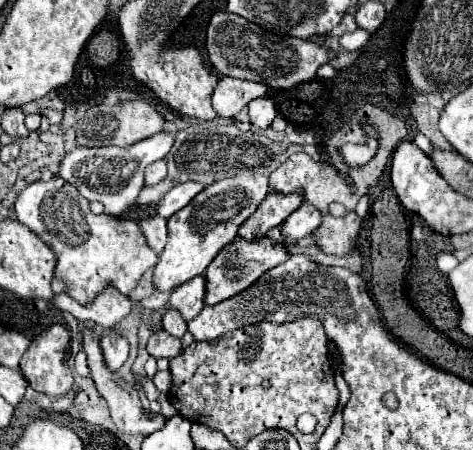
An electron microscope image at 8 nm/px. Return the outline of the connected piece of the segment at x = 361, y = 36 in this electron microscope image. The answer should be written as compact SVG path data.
M356 29L354 33L346 33L340 37L340 45L346 49L346 51L354 51L358 47L362 47L366 41L368 41L370 33L366 29Z

